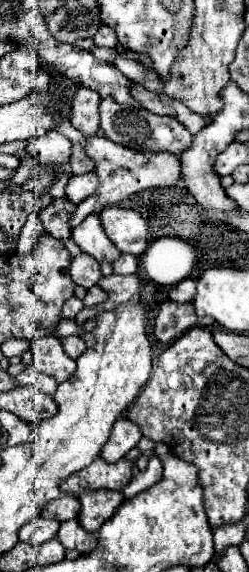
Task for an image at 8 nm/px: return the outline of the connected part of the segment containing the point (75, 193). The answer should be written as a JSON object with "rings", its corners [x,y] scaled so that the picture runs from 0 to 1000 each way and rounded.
{"rings":[[[382,301],[293,308],[269,322],[269,346],[293,357],[317,357],[333,346],[373,339],[373,332],[390,332],[390,325],[398,325],[398,308]]]}

